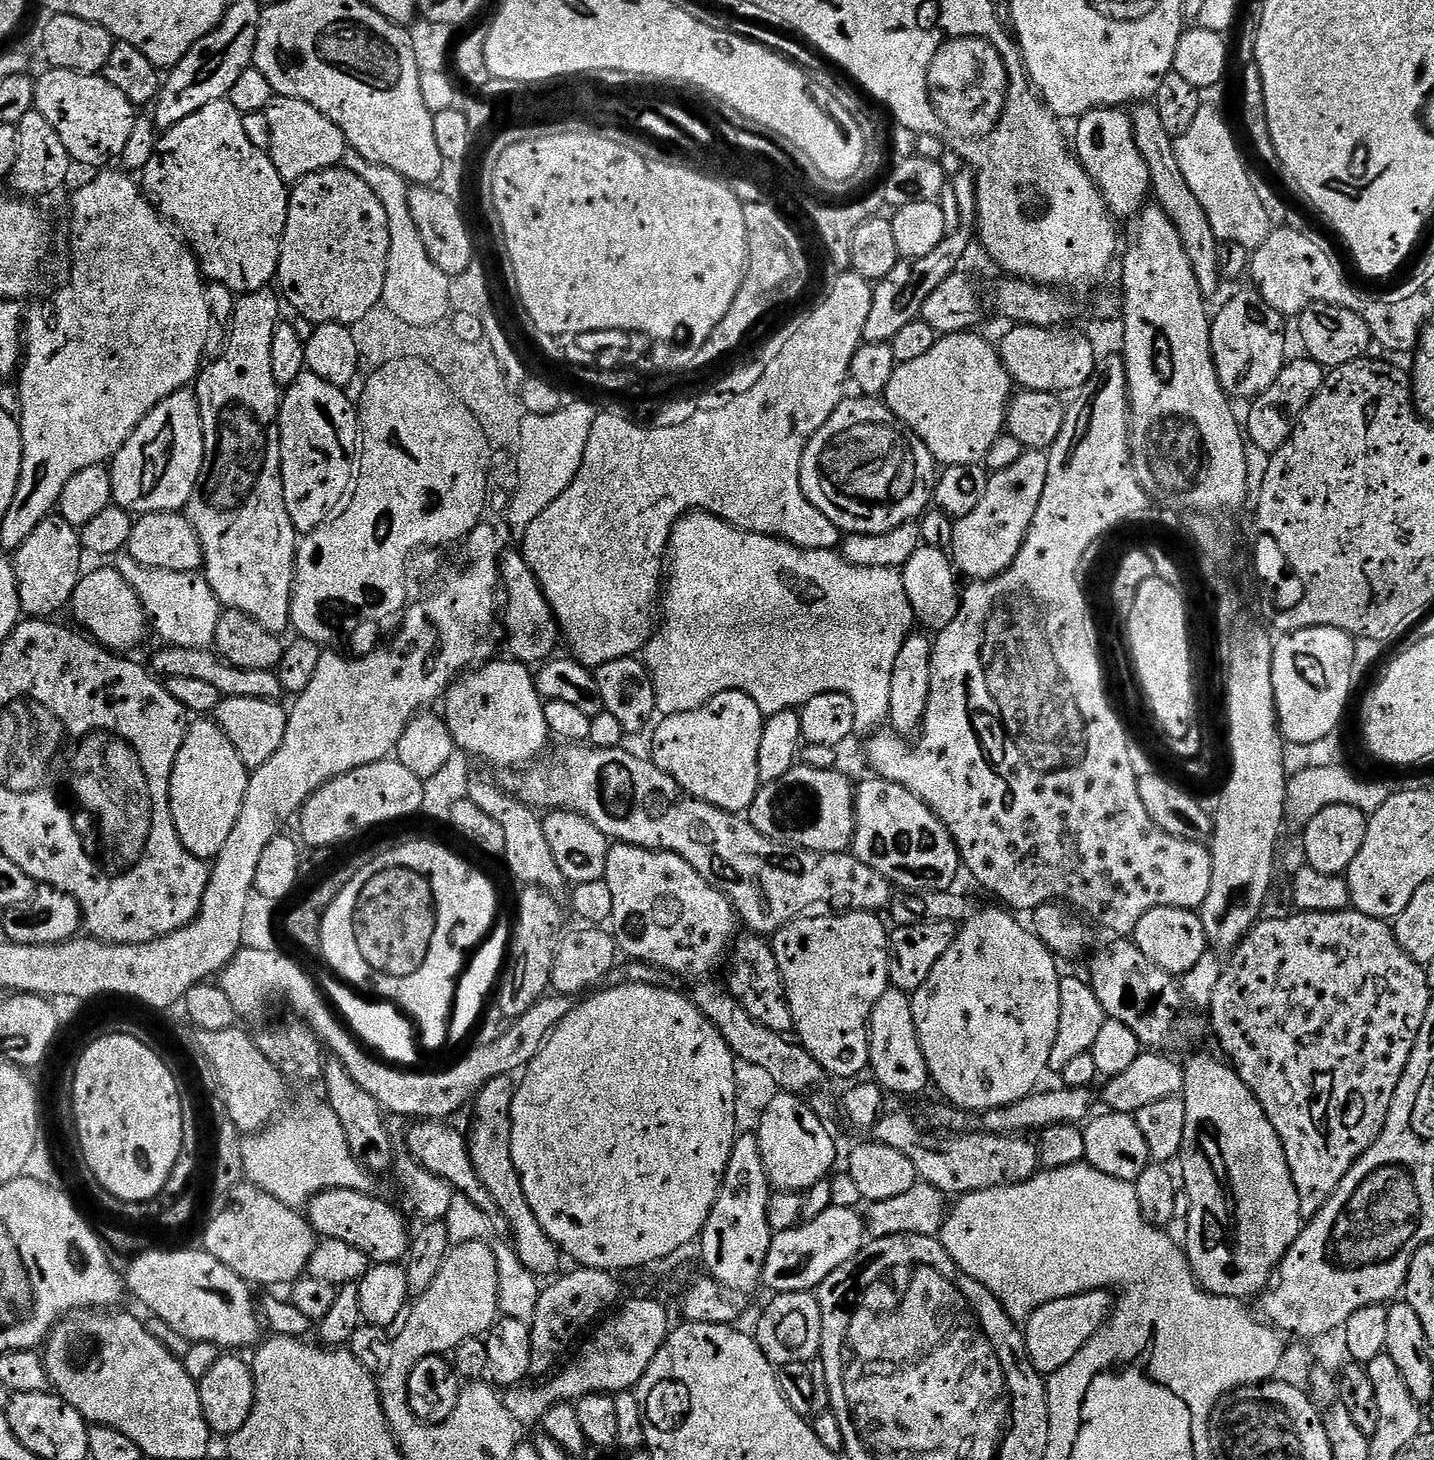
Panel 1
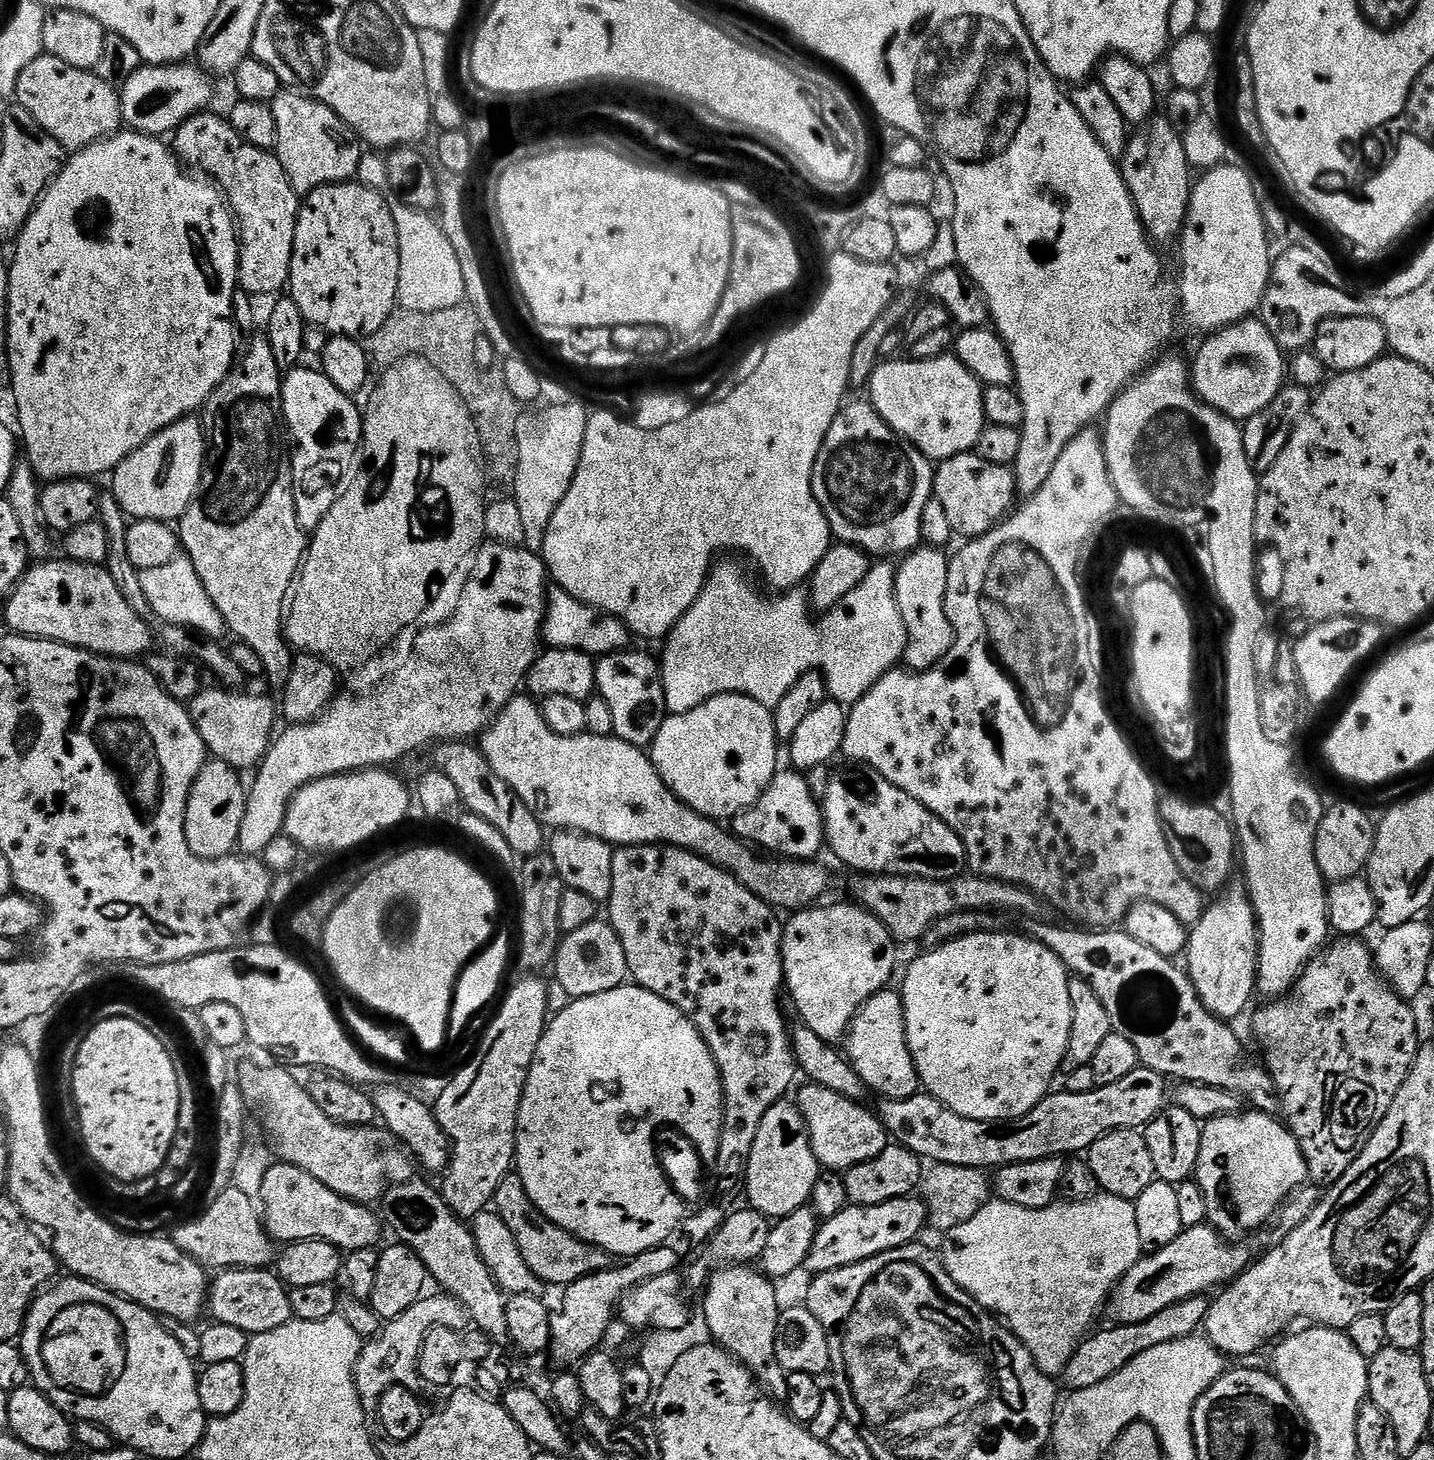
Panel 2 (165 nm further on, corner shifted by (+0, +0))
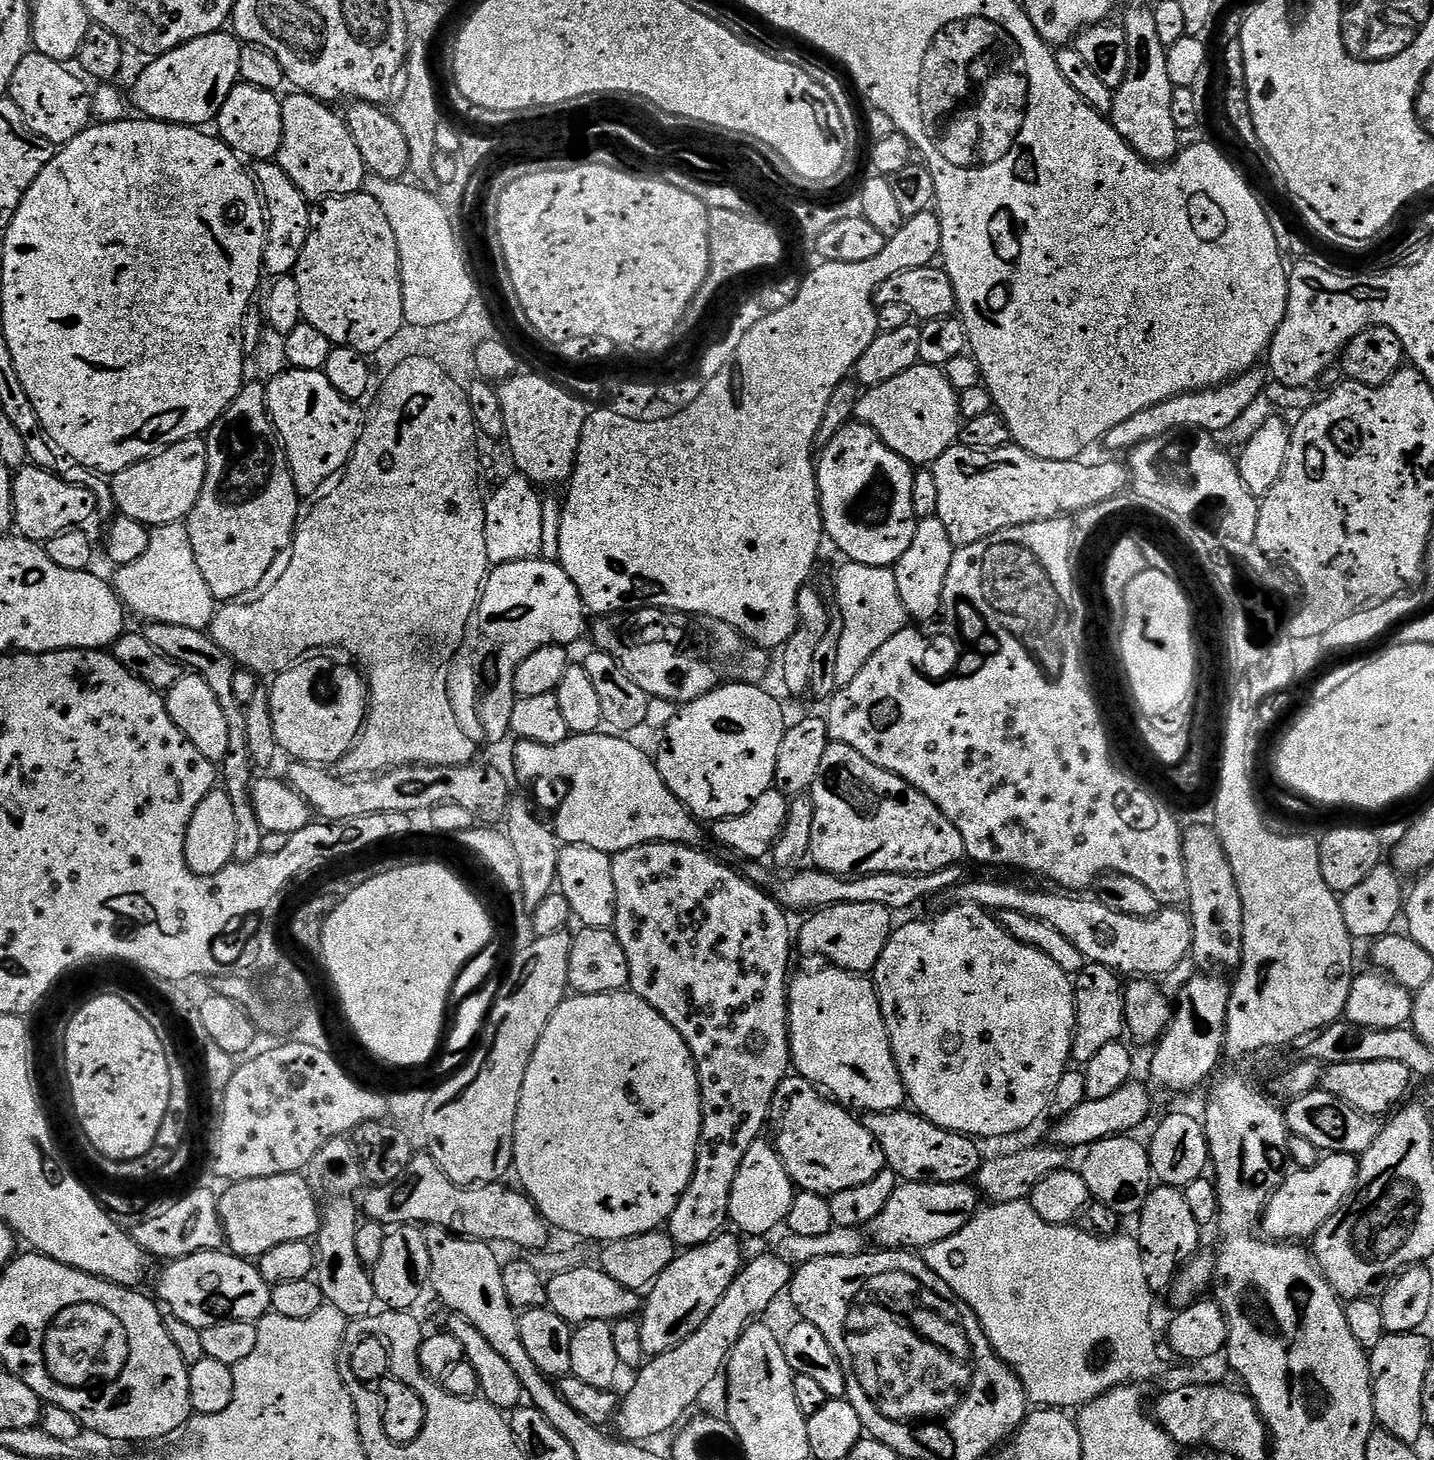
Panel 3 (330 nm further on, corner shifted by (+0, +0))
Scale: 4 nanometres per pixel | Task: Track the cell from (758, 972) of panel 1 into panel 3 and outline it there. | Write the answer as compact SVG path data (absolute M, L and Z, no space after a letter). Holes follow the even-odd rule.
M897 1110L863 1117L866 1130L874 1134L884 1151L884 1163L901 1181L910 1184L963 1184L971 1181L982 1163L975 1139L934 1126L915 1110Z

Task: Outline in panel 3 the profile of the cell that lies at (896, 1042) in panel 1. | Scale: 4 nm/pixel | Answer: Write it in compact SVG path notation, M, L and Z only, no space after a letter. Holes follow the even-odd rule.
M823 967L797 980L795 977L788 990L788 1037L795 1071L857 1113L903 1109L904 1083L892 1053L875 983L864 974Z

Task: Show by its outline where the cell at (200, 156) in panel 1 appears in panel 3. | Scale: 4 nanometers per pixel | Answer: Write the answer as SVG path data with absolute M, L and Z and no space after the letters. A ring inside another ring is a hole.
M260 162L255 165L254 175L258 181L261 197L264 201L266 215L268 218L268 245L264 247L264 272L269 277L291 276L298 266L298 258L302 258L302 250L306 246L306 238L310 234L312 225L312 208L310 201L304 197L302 190L290 182L286 170L280 168L276 162Z

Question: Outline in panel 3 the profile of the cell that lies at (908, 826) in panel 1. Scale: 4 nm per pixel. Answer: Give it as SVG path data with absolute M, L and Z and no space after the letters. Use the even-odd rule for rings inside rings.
M829 743L810 799L816 808L810 860L821 872L849 878L879 872L933 872L960 864L965 859L962 834L958 834L954 822L950 822L926 794L914 790L914 786L898 778L898 774L874 766L874 762L862 758L858 750L845 744Z

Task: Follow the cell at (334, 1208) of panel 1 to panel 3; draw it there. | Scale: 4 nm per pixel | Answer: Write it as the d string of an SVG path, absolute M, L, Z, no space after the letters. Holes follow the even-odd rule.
M297 1173L232 1182L218 1199L224 1239L232 1255L258 1258L282 1242L311 1241L320 1232L320 1208L307 1179Z

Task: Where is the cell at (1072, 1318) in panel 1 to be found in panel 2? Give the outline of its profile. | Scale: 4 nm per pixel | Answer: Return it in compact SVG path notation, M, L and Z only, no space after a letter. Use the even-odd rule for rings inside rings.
M1301 1186L1294 1189L1280 1205L1279 1213L1270 1226L1235 1242L1229 1242L1207 1223L1184 1229L1178 1238L1174 1238L1174 1242L1170 1242L1170 1246L1162 1246L1141 1255L1136 1265L1118 1281L1106 1301L1109 1321L1112 1324L1141 1324L1154 1318L1158 1310L1166 1310L1191 1296L1209 1293L1210 1288L1219 1289L1227 1285L1253 1263L1262 1250L1283 1244L1294 1229L1306 1222L1320 1199L1322 1192L1319 1187Z

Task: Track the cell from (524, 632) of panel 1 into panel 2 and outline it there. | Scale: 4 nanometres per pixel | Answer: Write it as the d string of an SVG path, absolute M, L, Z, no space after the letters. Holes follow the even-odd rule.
M549 583L544 597L544 626L542 640L548 648L578 650L586 655L599 658L609 656L611 652L623 652L629 647L630 633L628 627L617 616L609 616L588 604L578 602L566 590L554 583Z

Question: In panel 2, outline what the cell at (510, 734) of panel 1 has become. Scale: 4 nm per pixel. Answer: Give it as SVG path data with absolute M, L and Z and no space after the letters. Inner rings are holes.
M517 694L512 697L512 701L500 712L497 714L496 719L492 721L491 724L488 725L487 728L484 729L482 735L479 737L478 740L478 747L481 752L483 752L484 757L486 758L486 762L490 762L490 766L494 770L494 774L498 774L498 778L502 778L502 782L506 782L506 786L510 786L510 790L514 790L514 794L518 794L518 798L522 798L522 802L526 802L526 806L530 806L530 810L534 813L534 815L539 818L541 824L544 825L545 829L548 830L563 830L565 832L582 832L585 836L593 836L594 838L598 838L599 840L604 840L606 843L613 845L613 846L631 846L634 844L663 844L665 846L671 846L673 848L685 848L687 852L692 852L695 854L695 856L701 856L703 860L708 860L711 862L711 864L716 864L718 867L724 869L724 871L729 872L731 876L733 876L734 879L736 879L738 882L742 882L742 886L746 886L746 890L750 890L753 892L755 896L758 898L762 898L765 902L768 904L771 904L773 909L781 910L780 908L792 908L788 910L803 910L809 906L815 905L817 903L816 900L819 898L820 895L823 894L824 891L828 888L828 872L826 869L823 868L822 865L816 864L820 862L813 862L812 860L790 860L787 858L769 858L767 855L764 854L758 854L757 849L755 847L749 846L745 841L741 840L739 836L733 834L731 831L725 830L723 832L721 825L717 823L715 820L709 820L705 817L702 817L698 815L696 811L693 810L693 808L688 807L688 805L683 804L681 800L676 797L673 792L668 789L665 784L662 782L662 778L658 774L658 770L655 768L655 766L652 764L652 757L649 755L645 749L642 748L635 748L634 745L632 745L630 742L626 742L625 740L619 740L615 734L611 736L589 736L587 734L583 736L559 736L558 734L554 734L554 730L550 730L550 726L546 726L546 722L542 718L542 714L540 713L540 706L539 703L531 695L528 694Z

